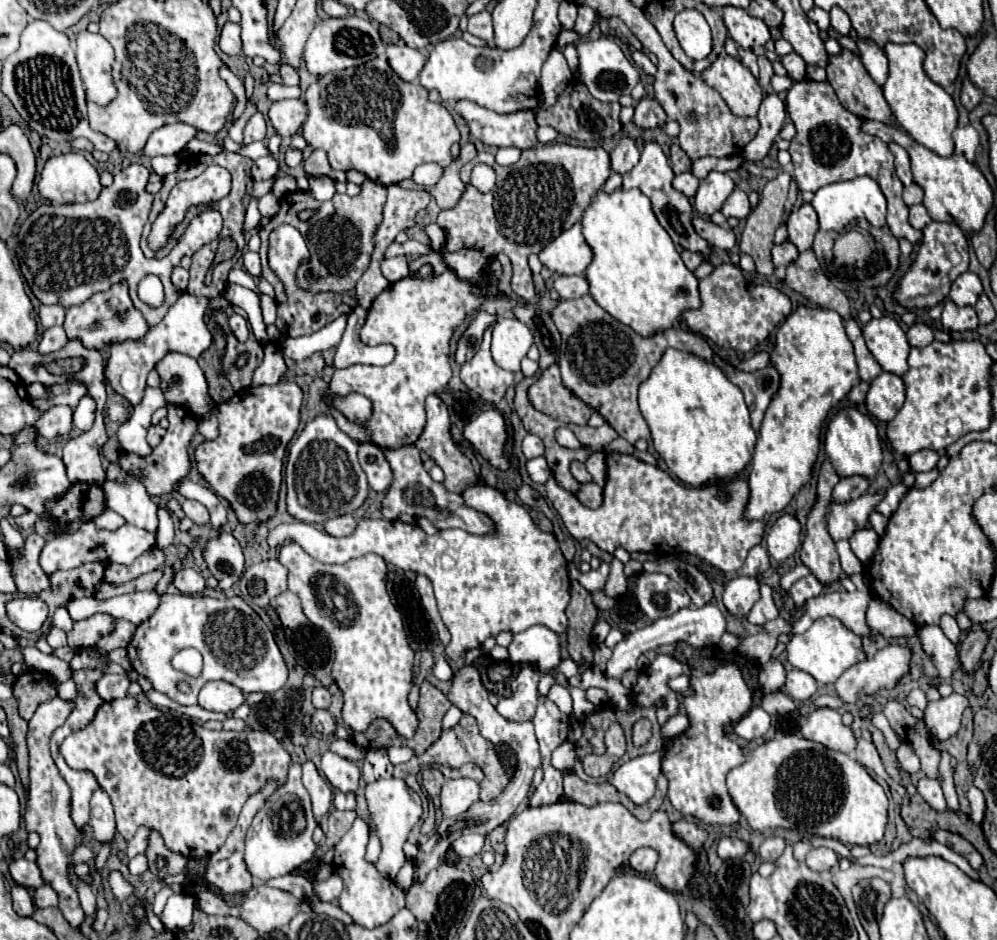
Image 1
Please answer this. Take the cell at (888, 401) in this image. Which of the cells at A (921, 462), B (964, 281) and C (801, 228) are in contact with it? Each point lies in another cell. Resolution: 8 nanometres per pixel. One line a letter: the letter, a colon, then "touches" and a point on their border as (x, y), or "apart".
A: apart
B: apart
C: apart

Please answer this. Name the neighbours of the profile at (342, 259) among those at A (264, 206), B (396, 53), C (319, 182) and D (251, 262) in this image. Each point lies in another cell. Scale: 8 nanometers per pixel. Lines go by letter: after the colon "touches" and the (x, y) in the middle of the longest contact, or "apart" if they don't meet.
A: touches (277, 210)
B: apart
C: touches (320, 200)
D: touches (260, 266)

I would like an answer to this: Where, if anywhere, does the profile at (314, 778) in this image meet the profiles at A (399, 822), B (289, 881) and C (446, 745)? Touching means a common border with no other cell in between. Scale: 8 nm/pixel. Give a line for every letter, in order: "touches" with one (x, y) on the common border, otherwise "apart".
A: apart
B: apart
C: apart

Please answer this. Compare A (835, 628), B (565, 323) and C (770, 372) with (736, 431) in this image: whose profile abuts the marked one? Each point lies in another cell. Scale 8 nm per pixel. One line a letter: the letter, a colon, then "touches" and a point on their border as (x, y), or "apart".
A: apart
B: touches (651, 372)
C: touches (741, 393)

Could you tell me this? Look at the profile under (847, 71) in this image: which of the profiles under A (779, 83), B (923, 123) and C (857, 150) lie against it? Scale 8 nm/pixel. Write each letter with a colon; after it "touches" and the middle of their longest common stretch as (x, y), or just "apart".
A: apart
B: touches (889, 108)
C: touches (841, 103)

